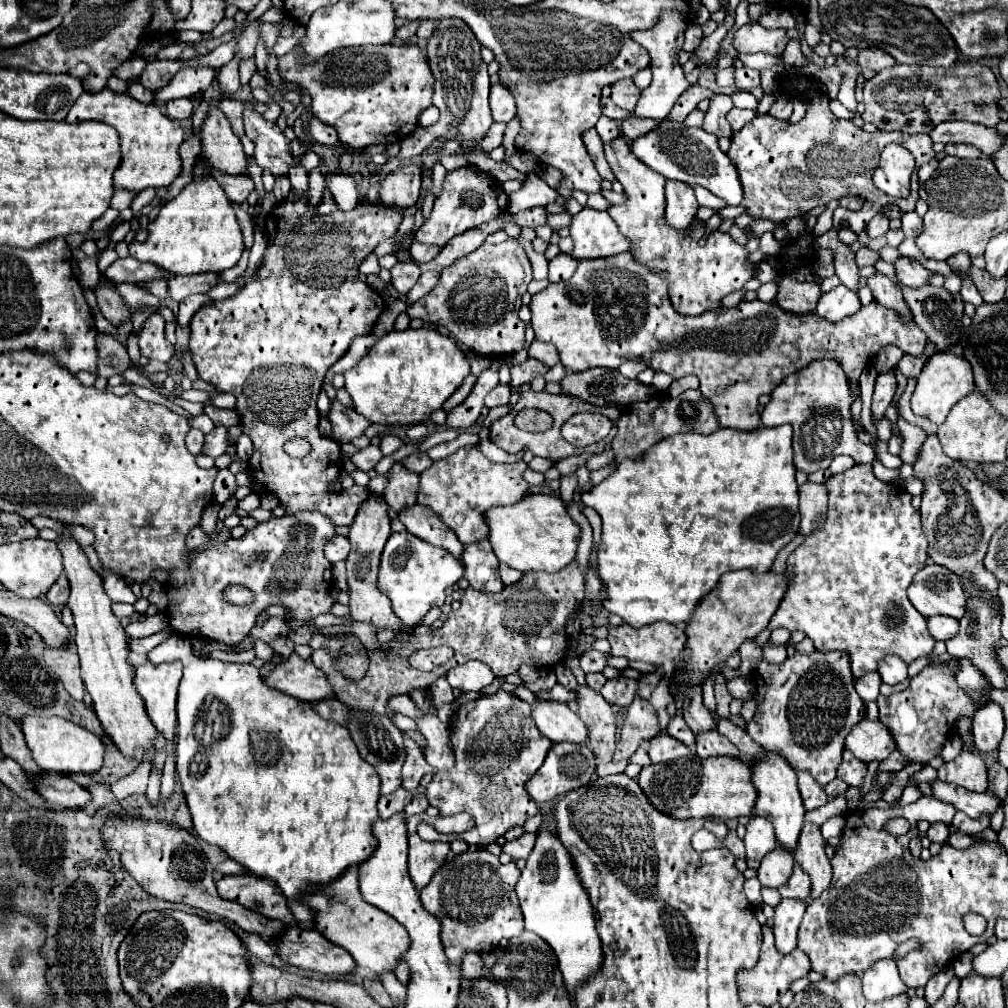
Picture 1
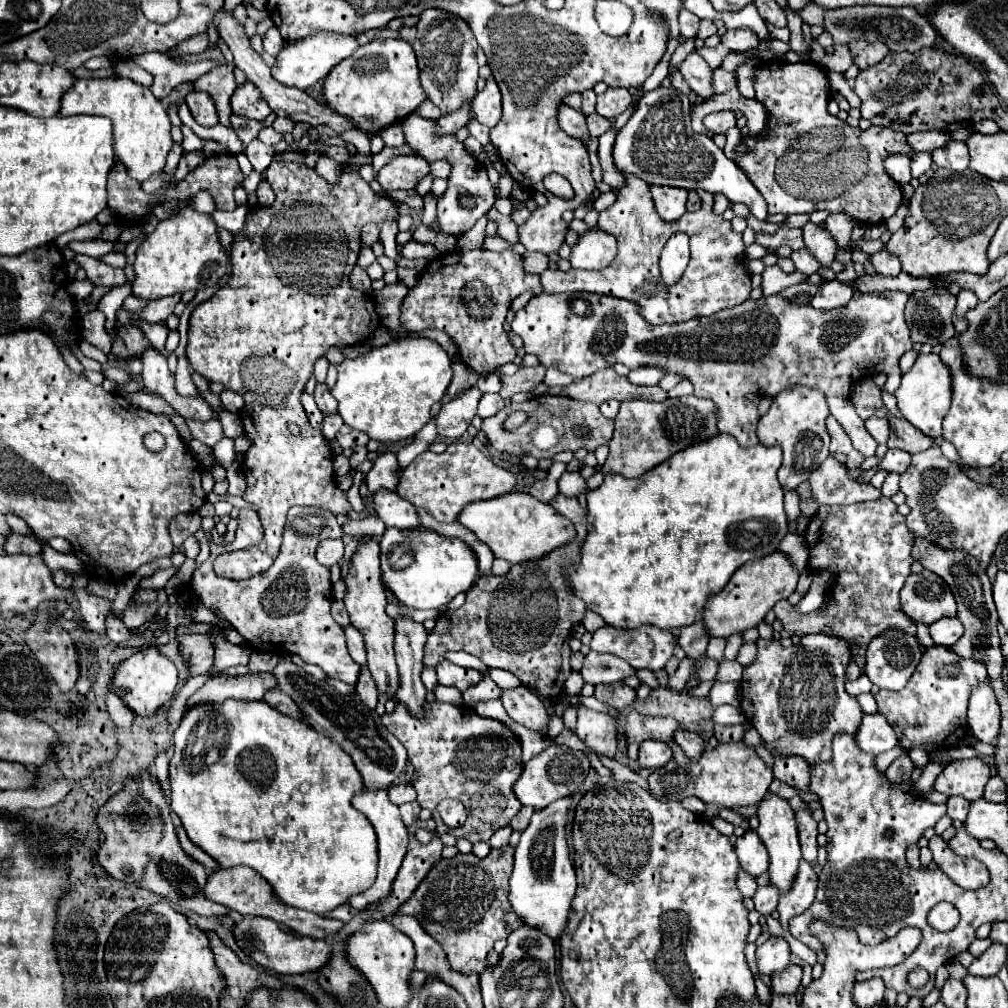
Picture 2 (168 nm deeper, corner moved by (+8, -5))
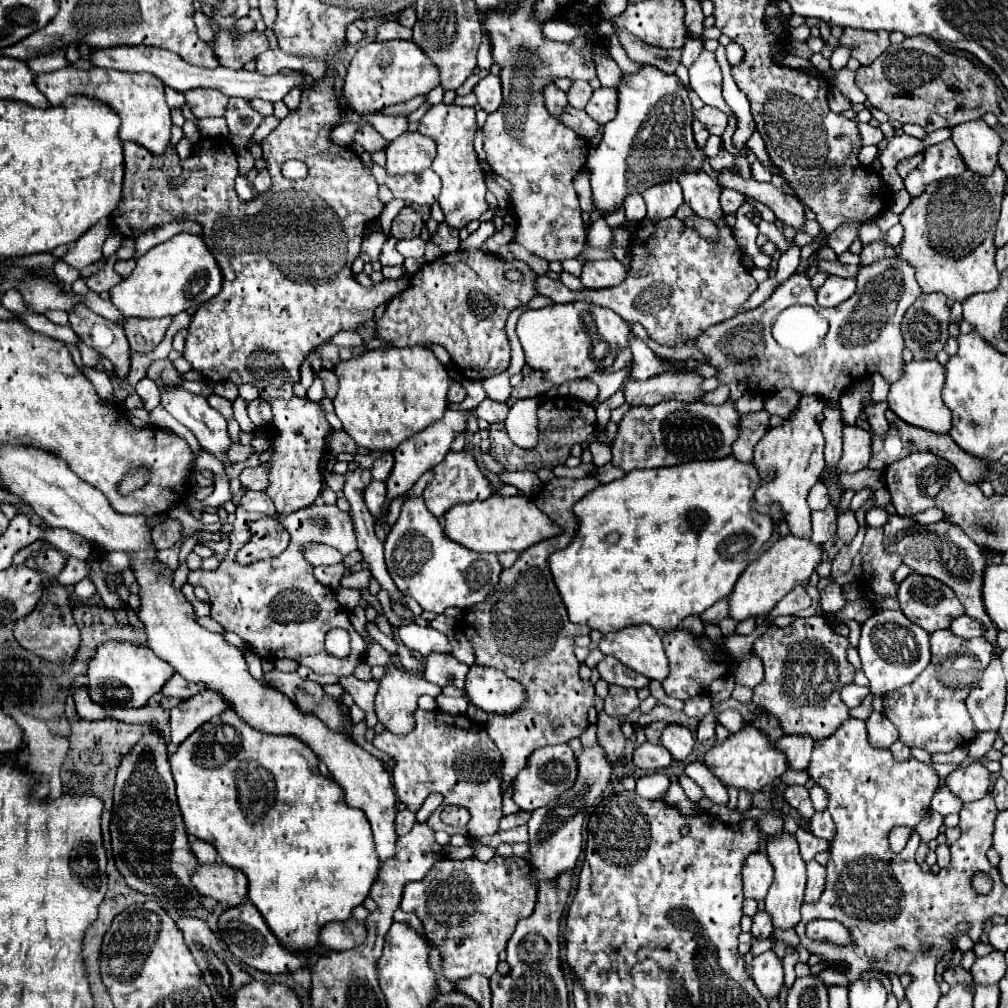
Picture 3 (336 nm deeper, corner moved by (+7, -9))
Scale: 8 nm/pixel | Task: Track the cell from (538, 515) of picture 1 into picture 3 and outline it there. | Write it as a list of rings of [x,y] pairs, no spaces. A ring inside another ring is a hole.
[[[492,494],[488,500],[460,504],[448,510],[444,516],[444,532],[454,542],[474,550],[474,552],[524,552],[526,548],[544,542],[548,538],[564,534],[564,528],[558,526],[554,520],[546,518],[530,498],[524,494],[516,496],[500,496]]]

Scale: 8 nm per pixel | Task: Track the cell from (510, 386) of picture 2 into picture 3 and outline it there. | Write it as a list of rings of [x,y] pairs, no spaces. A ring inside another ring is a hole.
[[[532,372],[530,376],[524,376],[524,380],[522,380],[516,388],[512,388],[512,394],[510,394],[510,398],[508,398],[508,406],[512,406],[512,404],[514,404],[516,400],[520,400],[520,398],[540,396],[540,394],[544,394],[550,386],[552,386],[552,384],[546,382],[546,380],[542,380],[538,372]],[[536,378],[538,378],[538,380],[536,380]],[[534,382],[538,382],[538,384],[534,384]],[[540,382],[542,382],[542,384],[540,384]]]

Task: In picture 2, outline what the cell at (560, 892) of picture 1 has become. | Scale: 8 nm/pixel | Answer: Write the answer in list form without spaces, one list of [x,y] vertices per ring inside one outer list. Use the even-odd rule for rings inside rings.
[[[559,798],[545,810],[535,810],[529,826],[521,832],[515,850],[515,864],[509,878],[509,902],[525,924],[539,928],[553,940],[559,940],[567,926],[571,900],[577,890],[575,868],[567,844],[567,818],[573,798]]]

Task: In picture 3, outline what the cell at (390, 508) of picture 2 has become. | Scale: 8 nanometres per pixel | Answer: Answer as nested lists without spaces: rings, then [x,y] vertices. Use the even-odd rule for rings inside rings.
[[[372,480],[364,492],[364,502],[366,502],[370,514],[374,518],[382,520],[388,514],[388,510],[386,510],[386,484]]]

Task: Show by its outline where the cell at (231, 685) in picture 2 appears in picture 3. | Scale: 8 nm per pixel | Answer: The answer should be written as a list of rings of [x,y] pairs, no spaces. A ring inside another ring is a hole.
[[[204,690],[204,692],[198,692],[196,696],[192,696],[188,700],[182,700],[170,712],[172,742],[178,746],[200,724],[208,722],[212,716],[218,716],[228,708],[230,708],[230,702],[222,694],[218,694],[214,690]]]

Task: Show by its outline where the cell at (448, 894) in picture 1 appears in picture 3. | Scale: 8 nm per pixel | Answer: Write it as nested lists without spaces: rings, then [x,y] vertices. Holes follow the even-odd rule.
[[[494,856],[488,862],[480,862],[476,858],[466,858],[466,860],[442,858],[432,866],[432,870],[426,874],[424,880],[410,882],[406,886],[400,908],[404,912],[414,912],[420,918],[426,938],[438,948],[442,956],[444,978],[456,982],[470,974],[484,974],[490,978],[496,972],[498,954],[506,948],[518,920],[528,918],[536,906],[536,886],[530,886],[530,882],[526,882],[522,870],[526,870],[526,858],[516,858],[516,856],[510,858]]]

